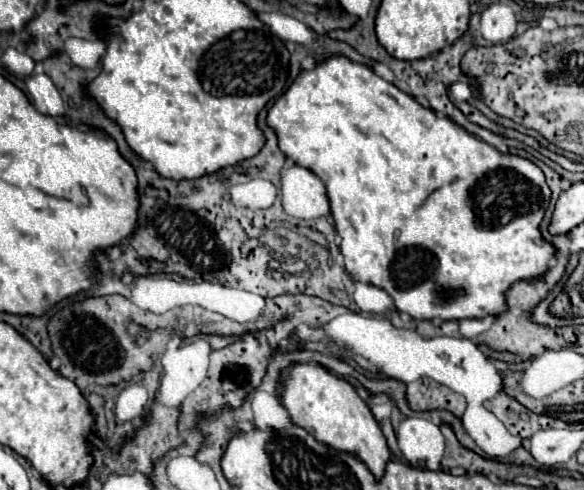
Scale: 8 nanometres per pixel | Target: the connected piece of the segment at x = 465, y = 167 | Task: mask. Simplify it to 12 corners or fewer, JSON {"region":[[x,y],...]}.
{"region":[[365,64],[267,112],[417,320],[547,272],[551,190]]}

